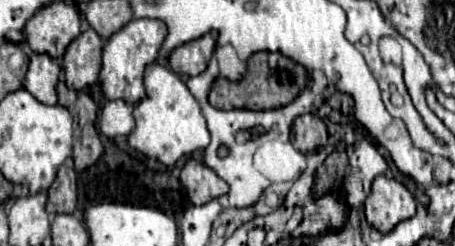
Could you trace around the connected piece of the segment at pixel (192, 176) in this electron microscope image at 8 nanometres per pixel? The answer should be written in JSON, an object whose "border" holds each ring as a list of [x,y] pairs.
{"border":[[[188,160],[188,164],[180,172],[180,182],[188,190],[188,196],[196,206],[206,204],[222,194],[228,194],[228,184],[202,162]]]}

